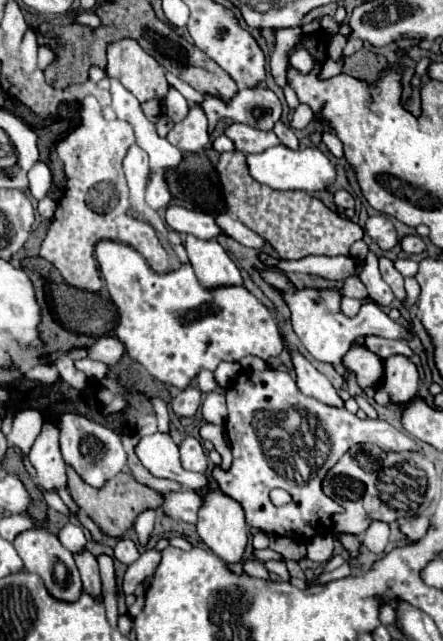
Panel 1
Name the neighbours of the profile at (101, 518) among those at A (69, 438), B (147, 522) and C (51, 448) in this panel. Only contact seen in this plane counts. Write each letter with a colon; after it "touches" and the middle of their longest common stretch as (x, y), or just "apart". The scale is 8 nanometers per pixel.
A: touches (79, 475)
B: touches (142, 511)
C: touches (66, 475)

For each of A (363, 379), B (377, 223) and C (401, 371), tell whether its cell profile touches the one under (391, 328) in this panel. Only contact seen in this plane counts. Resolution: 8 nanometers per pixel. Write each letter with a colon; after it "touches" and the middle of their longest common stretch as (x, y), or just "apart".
A: touches (345, 352)
B: apart
C: apart

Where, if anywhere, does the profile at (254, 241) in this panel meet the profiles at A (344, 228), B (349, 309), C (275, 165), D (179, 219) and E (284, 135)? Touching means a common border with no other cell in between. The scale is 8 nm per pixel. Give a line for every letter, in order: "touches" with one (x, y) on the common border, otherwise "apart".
A: touches (245, 224)
B: apart
C: apart
D: touches (218, 226)
E: apart

